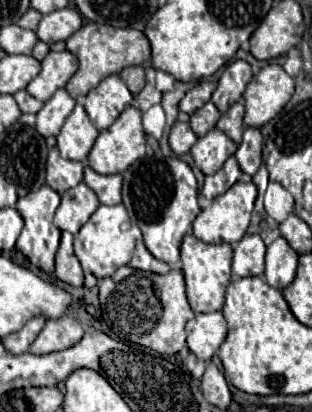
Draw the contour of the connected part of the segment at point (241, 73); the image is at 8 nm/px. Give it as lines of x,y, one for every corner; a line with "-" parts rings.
246,60
230,62
224,68
224,72
218,80
218,86
212,94
212,102
216,104
216,108
220,112
226,112
234,102
238,102
242,98
250,80
252,80
252,70

